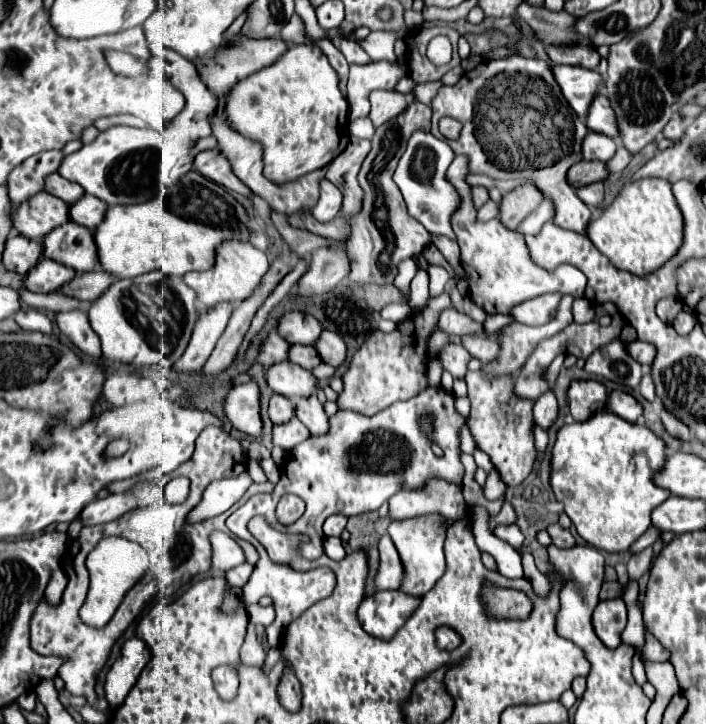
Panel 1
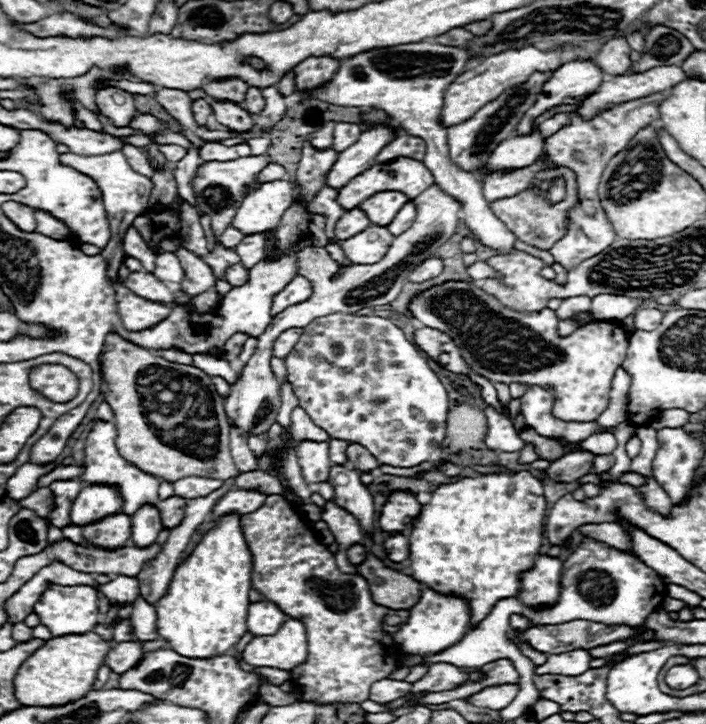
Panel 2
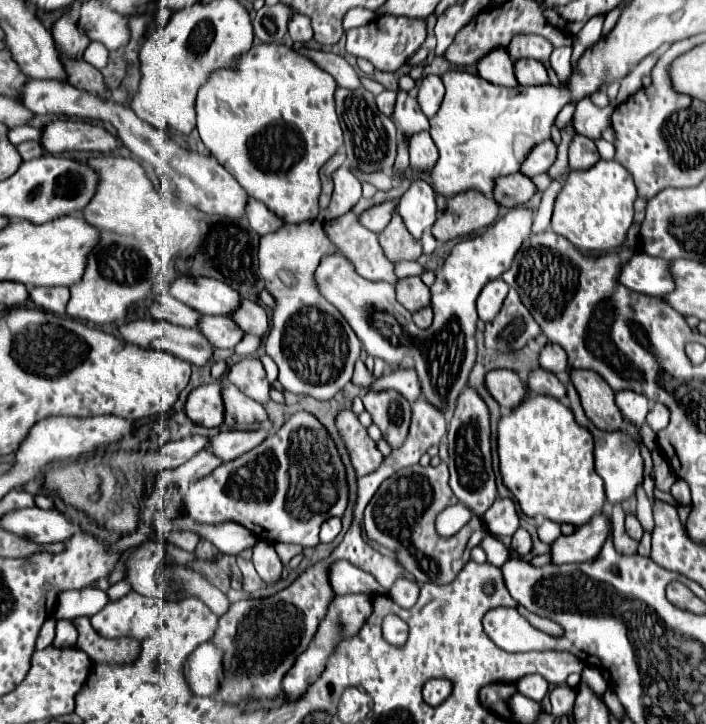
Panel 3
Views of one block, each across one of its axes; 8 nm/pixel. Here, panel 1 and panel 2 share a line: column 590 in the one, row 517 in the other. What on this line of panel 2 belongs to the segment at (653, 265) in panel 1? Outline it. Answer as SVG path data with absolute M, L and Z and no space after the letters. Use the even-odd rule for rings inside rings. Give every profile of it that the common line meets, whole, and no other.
M226 514L216 522L214 528L210 528L202 536L192 554L186 560L182 560L180 566L176 566L166 594L156 602L158 634L170 642L172 650L178 650L178 654L186 654L190 658L212 658L228 652L232 646L238 644L238 640L246 632L246 616L250 606L248 592L252 588L250 572L252 554L242 534L240 514Z

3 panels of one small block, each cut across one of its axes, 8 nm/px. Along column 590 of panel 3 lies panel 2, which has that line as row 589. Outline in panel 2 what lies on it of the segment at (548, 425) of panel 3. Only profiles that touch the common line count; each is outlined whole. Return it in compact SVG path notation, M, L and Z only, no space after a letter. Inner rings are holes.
M528 470L510 474L476 474L474 478L460 478L458 482L440 484L432 492L430 502L422 506L418 518L412 522L412 530L408 532L412 578L432 590L468 598L472 608L470 624L474 626L478 620L486 618L498 600L516 596L518 574L528 570L538 556L544 536L544 518L544 488L542 482Z

